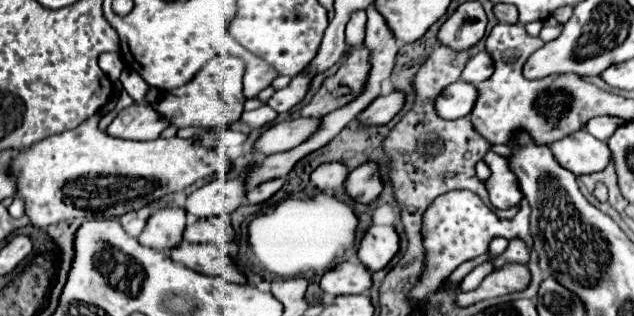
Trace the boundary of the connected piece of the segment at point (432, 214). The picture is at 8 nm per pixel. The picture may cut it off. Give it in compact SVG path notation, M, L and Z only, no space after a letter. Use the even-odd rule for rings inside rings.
M452 190L438 196L428 210L424 212L422 220L422 244L424 244L424 272L420 280L414 284L408 300L420 300L432 294L462 262L472 260L476 256L488 254L488 244L496 236L504 236L506 240L518 238L524 240L526 246L532 244L528 232L528 216L530 206L526 200L520 202L520 212L512 220L498 218L490 208L482 204L482 200L470 190Z

